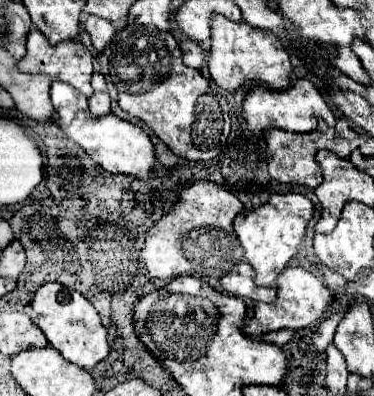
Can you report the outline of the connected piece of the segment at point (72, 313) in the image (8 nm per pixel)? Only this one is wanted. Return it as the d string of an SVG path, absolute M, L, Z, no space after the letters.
M55 282L55 284L43 284L31 302L33 314L31 320L43 330L49 344L59 350L65 360L83 366L93 368L97 362L101 362L109 354L109 342L107 342L107 328L101 322L101 316L93 308L93 304L79 292Z

